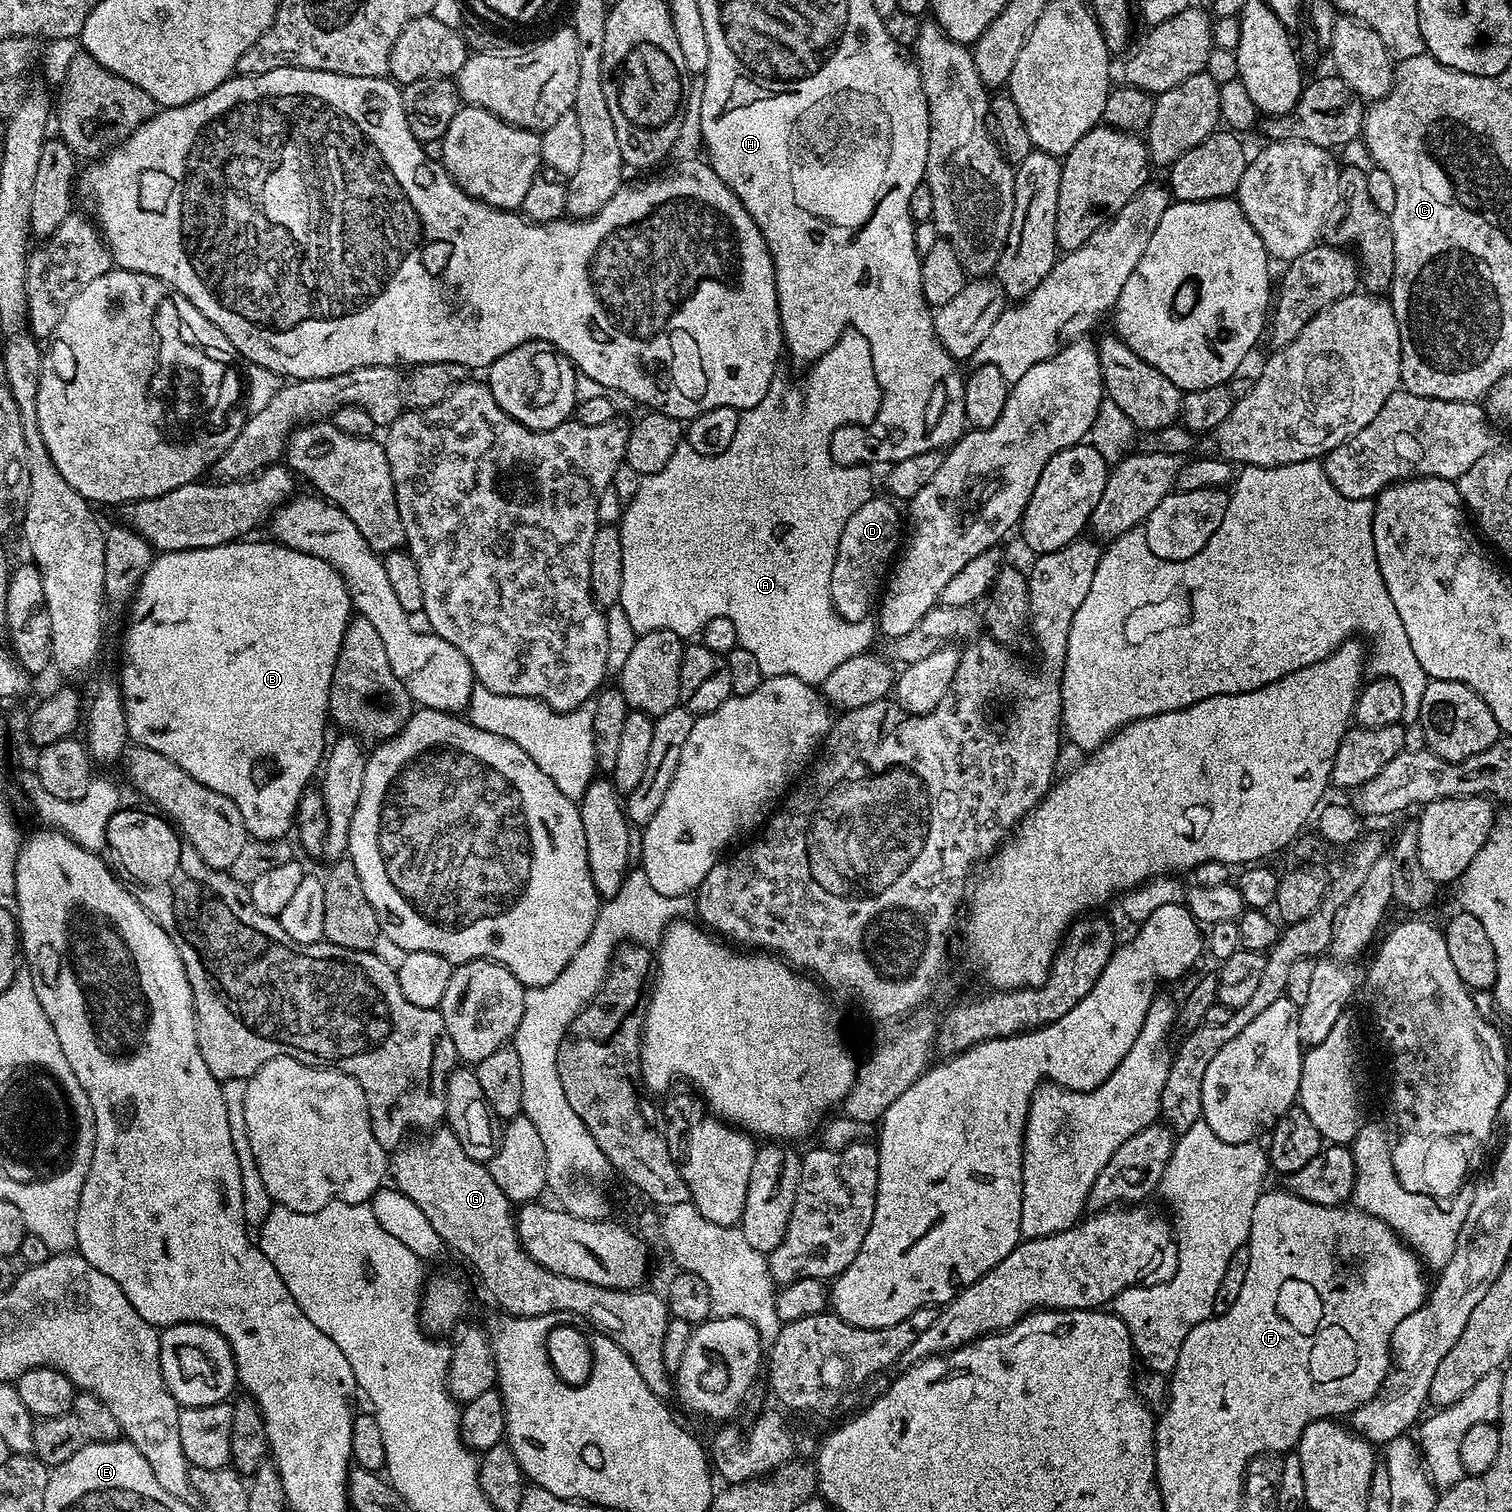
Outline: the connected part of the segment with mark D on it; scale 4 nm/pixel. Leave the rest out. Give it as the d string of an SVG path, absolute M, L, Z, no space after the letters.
M883 495L875 496L861 499L858 510L850 514L846 530L842 530L842 538L836 547L836 561L830 578L830 594L837 614L853 622L869 619L868 611L871 608L873 611L902 544L900 512L895 508L897 505Z

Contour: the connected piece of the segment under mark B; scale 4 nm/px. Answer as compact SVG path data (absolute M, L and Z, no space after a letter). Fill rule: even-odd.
M241 538L230 544L198 550L161 552L153 559L127 609L128 625L124 628L124 653L120 656L118 679L126 710L128 738L132 744L158 750L158 754L170 758L174 766L182 766L190 778L198 778L202 786L210 786L210 790L218 790L218 794L230 798L230 802L238 806L242 822L246 822L249 837L283 840L293 831L296 807L301 794L309 787L308 779L315 772L317 775L326 755L323 728L330 724L330 678L334 674L334 662L338 658L338 650L342 646L342 638L354 609L344 580L334 570L334 566L330 566L330 562L322 562L322 558L314 554L290 550L284 544L269 542L267 539L252 539L256 538Z

